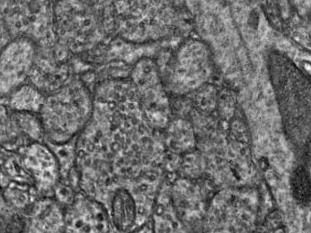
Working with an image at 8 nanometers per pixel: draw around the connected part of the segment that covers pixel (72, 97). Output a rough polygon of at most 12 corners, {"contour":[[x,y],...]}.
{"contour":[[78,76],[45,94],[44,135],[63,144],[79,134],[92,95]]}

